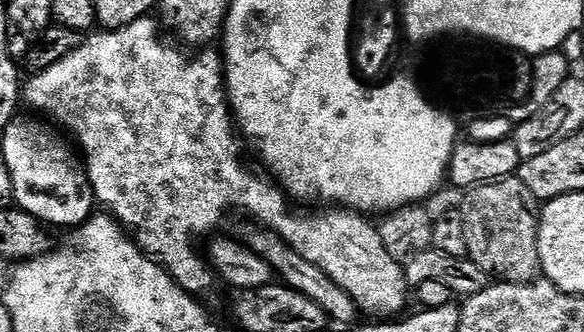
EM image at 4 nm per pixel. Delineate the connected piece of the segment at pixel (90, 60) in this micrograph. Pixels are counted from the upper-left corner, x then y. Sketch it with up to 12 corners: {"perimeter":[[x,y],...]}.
{"perimeter":[[145,16],[31,75],[97,203],[186,293],[227,210],[365,315],[410,287],[375,225],[244,163],[219,53]]}

